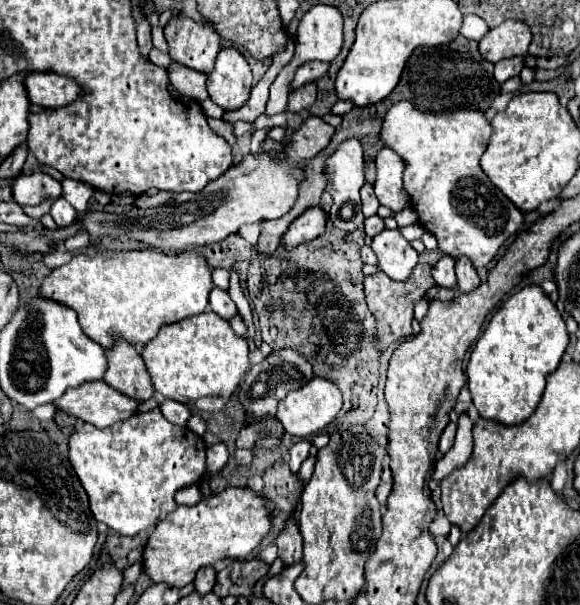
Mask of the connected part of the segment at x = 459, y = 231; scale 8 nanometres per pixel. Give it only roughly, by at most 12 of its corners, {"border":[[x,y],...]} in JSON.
{"border":[[394,104],[384,144],[406,160],[420,224],[488,266],[522,212],[480,168],[484,112]]}

